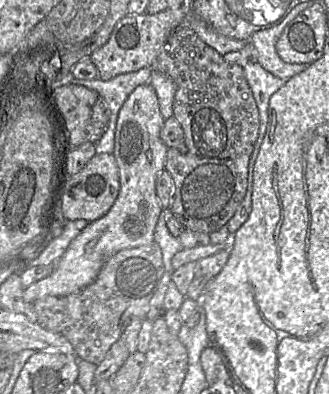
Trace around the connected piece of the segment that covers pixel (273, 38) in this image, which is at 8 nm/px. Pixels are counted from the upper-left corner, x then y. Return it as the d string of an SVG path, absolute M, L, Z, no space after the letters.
M274 25L254 32L250 42L257 50L258 63L274 76L283 80L304 71L308 65L285 62L277 52L277 41L282 33L283 27Z

